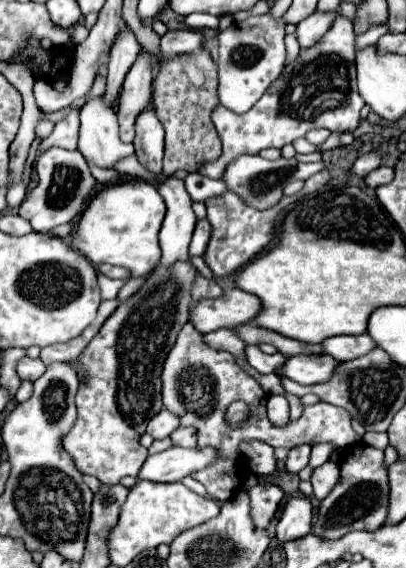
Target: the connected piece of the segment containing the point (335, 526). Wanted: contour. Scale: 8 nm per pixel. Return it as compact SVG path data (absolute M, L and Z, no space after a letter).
M368 445L346 449L340 457L340 481L320 503L320 513L312 533L322 539L340 539L342 535L356 529L374 531L382 527L388 515L388 493L388 471L384 465L382 449Z

